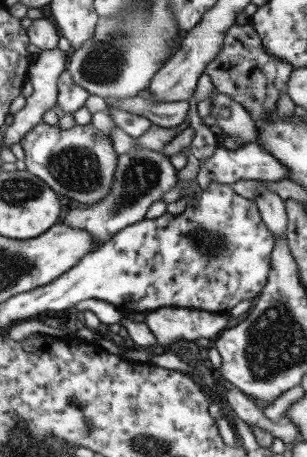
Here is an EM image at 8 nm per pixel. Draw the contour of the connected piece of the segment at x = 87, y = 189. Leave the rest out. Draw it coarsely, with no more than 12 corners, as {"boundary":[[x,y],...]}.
{"boundary":[[44,122],[20,142],[56,195],[108,197],[118,154],[91,123]]}

